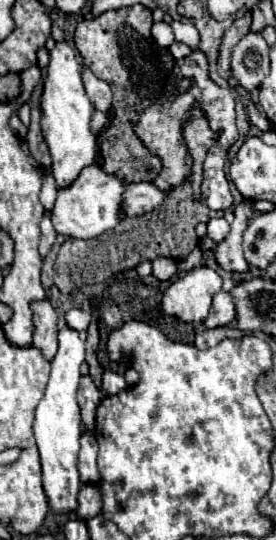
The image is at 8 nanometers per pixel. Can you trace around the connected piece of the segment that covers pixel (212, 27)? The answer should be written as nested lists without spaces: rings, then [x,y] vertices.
[[[202,16],[202,18],[198,20],[198,24],[196,24],[196,26],[202,30],[198,50],[206,52],[208,62],[210,62],[210,76],[212,76],[212,80],[214,80],[216,84],[220,84],[220,86],[228,86],[228,82],[226,82],[224,78],[220,78],[218,72],[216,72],[218,48],[220,48],[220,42],[222,42],[222,34],[224,34],[224,30],[226,30],[228,26],[231,26],[232,22],[233,20],[216,22],[216,20],[212,20],[210,16]]]

